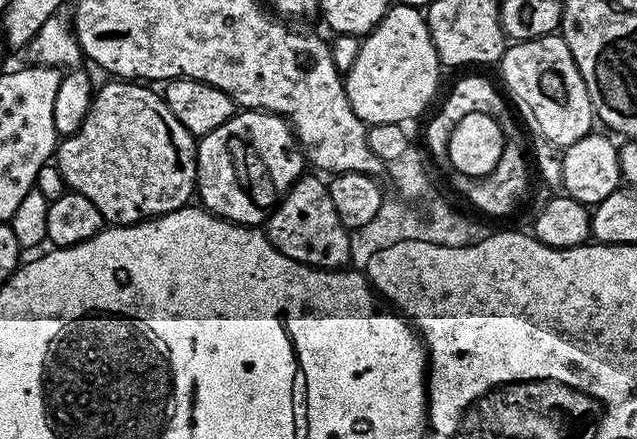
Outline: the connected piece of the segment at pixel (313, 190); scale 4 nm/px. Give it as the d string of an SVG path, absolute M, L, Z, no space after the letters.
M305 173L281 198L266 220L266 234L282 254L299 263L321 269L340 269L352 255L348 228L342 225L334 201L330 201L328 183L315 174Z

